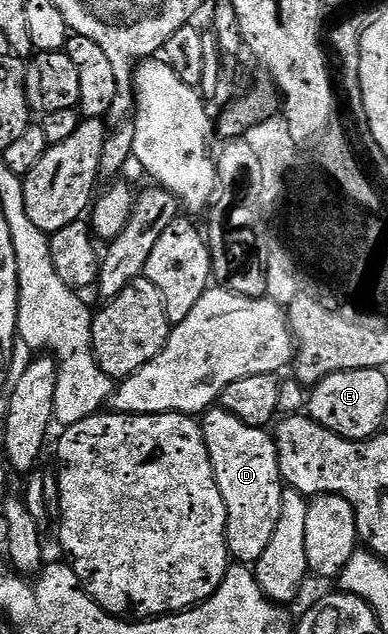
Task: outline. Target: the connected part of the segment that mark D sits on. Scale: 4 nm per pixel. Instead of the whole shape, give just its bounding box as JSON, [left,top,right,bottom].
[201,409,285,565]

